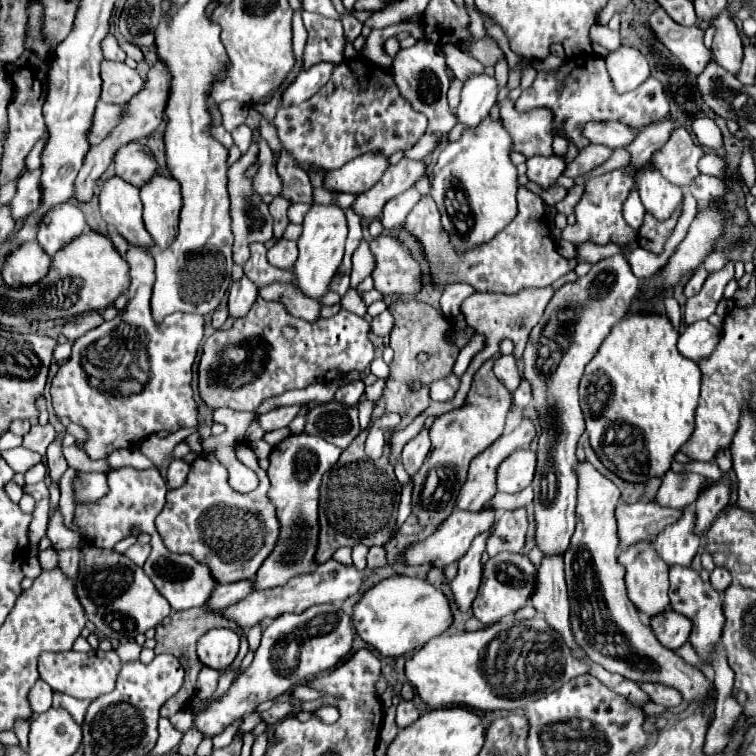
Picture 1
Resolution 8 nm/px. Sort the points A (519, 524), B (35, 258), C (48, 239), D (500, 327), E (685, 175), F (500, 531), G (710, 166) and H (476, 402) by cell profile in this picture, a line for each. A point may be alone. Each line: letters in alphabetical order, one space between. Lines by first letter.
A F
B
C
D
E
G
H

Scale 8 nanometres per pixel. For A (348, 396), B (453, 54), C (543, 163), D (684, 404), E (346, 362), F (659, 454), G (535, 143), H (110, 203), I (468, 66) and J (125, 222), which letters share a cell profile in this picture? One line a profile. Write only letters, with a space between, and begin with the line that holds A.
A
B I
C
D F
E
G
H J

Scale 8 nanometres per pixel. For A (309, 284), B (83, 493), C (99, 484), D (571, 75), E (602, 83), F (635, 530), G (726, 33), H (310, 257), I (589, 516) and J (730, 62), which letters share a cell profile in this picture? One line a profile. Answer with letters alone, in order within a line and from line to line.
A H
B C
D E
F
G J
I

